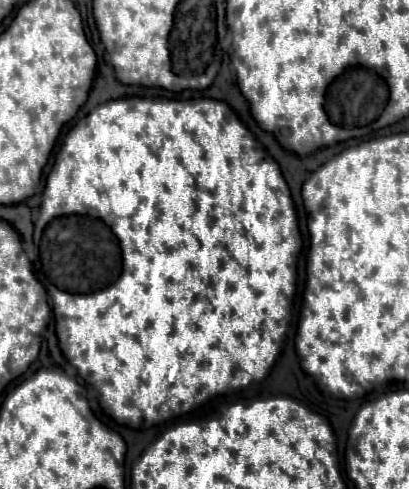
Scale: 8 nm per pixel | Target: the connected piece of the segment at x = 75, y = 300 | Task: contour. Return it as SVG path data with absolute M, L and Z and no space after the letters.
M132 96L132 98L118 98L118 100L110 100L110 102L104 102L100 106L96 106L84 120L80 120L66 136L60 152L56 154L56 162L46 178L46 188L44 188L44 194L42 194L42 202L37 208L30 208L32 212L32 224L34 224L34 230L32 230L32 240L30 242L24 242L22 240L22 248L30 257L30 260L37 264L36 270L43 273L37 273L37 277L43 279L42 284L46 286L48 290L48 296L54 304L54 316L56 316L56 334L58 334L58 340L60 340L60 348L62 352L66 354L66 358L70 360L70 364L78 370L80 378L86 378L92 374L92 386L100 392L100 404L104 406L104 412L110 414L116 422L120 424L126 424L126 426L142 426L144 422L150 422L150 424L158 424L158 422L164 422L164 420L170 420L170 418L176 418L176 416L182 416L182 414L188 414L190 410L206 404L212 396L216 394L222 394L226 390L236 390L236 388L244 388L248 386L250 382L258 382L262 380L268 370L272 368L278 352L280 352L280 342L286 334L286 330L290 328L289 324L293 302L297 294L297 263L298 256L302 250L303 243L300 238L300 232L298 232L298 218L296 218L296 208L294 208L294 200L292 200L292 194L288 190L288 184L280 172L280 166L278 162L262 152L258 146L256 146L256 140L252 136L252 132L240 122L240 118L234 114L234 110L226 104L226 102L220 102L220 100L212 100L212 98L198 98L198 100L174 100L174 98L162 98L162 96L148 96L148 98L140 98L140 96Z

